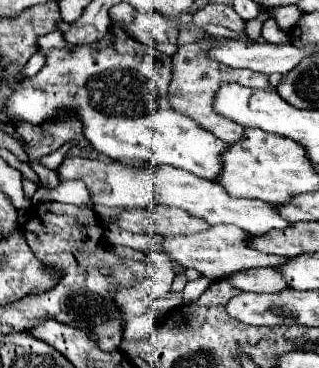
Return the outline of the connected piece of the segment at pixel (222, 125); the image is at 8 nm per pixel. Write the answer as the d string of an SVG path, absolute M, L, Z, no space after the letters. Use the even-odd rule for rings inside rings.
M184 45L172 57L172 81L170 81L170 89L168 89L168 101L170 101L172 109L178 109L178 113L194 119L202 129L214 133L222 141L226 141L226 143L238 141L238 137L242 137L242 127L230 119L220 117L212 109L214 89L218 89L220 83L230 83L230 81L238 81L240 85L248 85L248 87L256 87L256 89L270 87L268 75L244 71L244 69L230 69L228 65L222 65L218 61L210 61L206 57L206 45Z

